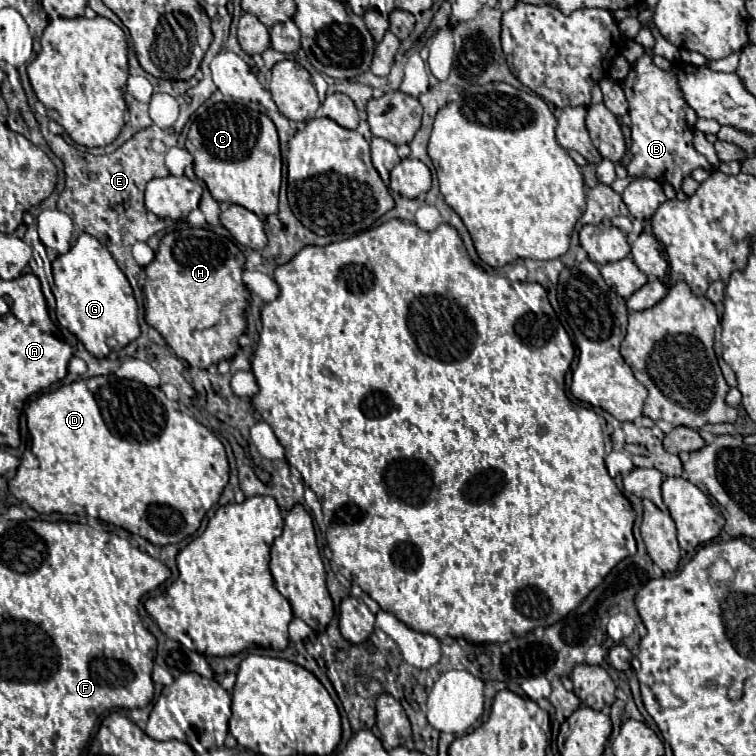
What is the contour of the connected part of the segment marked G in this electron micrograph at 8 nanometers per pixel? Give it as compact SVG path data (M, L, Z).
M81 234L67 254L57 256L53 262L53 280L59 325L75 334L95 358L105 358L141 335L133 290L109 250L91 234Z

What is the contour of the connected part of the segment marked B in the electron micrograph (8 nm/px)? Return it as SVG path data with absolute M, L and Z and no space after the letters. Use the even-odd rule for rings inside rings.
M644 54L633 64L629 76L621 80L621 88L625 92L625 98L629 104L629 116L631 116L633 160L627 166L629 174L647 176L653 180L667 180L669 184L675 186L675 190L679 190L681 180L689 176L695 168L701 166L709 170L707 158L695 152L691 144L693 128L689 130L689 124L685 122L687 104L683 102L675 76L659 70L651 62L651 56Z

